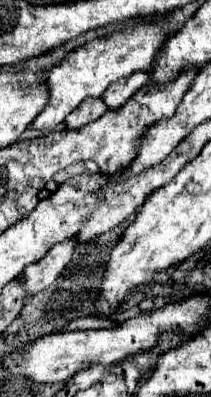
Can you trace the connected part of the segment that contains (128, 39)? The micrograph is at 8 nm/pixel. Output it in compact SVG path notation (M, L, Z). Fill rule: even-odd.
M141 24L125 32L117 32L109 38L97 38L87 42L75 50L71 50L57 66L53 66L47 74L45 88L49 92L49 102L45 110L33 120L31 128L39 132L53 130L63 124L65 118L89 96L101 96L107 86L119 78L131 76L137 70L149 72L153 64L153 56L161 50L163 42L169 36L169 28L165 24Z

